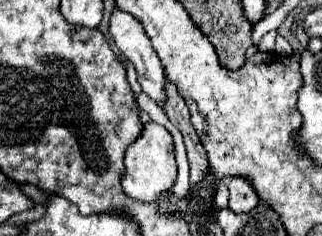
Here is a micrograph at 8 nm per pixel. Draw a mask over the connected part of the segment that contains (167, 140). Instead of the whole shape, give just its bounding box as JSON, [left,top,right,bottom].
[123,123,177,203]

